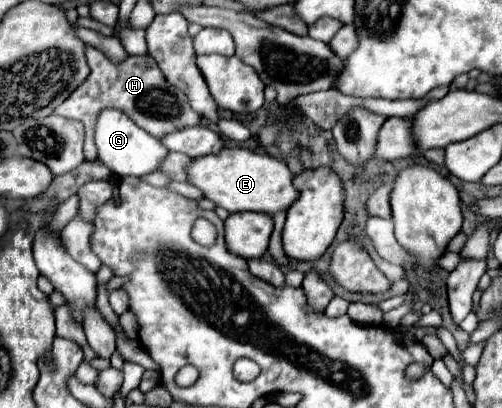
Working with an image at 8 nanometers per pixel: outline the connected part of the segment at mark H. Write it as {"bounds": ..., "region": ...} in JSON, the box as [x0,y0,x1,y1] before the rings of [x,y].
{"bounds":[55,46,203,160],"region":[[[93,46],[85,48],[85,56],[91,68],[89,78],[73,92],[57,110],[55,114],[71,120],[79,120],[85,126],[85,160],[97,160],[97,146],[93,140],[97,116],[105,108],[117,108],[125,112],[139,128],[149,132],[155,138],[165,138],[167,134],[179,132],[189,126],[201,124],[203,116],[199,112],[193,112],[189,108],[189,98],[179,88],[173,88],[163,76],[163,72],[157,68],[157,62],[145,54],[145,56],[129,56],[121,64],[113,64],[103,52],[99,52]]]}

